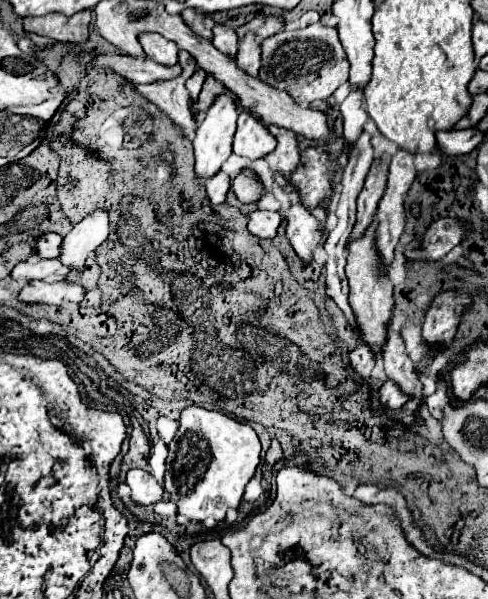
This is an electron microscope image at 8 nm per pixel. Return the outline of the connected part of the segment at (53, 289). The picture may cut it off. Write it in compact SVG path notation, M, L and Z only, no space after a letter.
M32 281L26 285L18 301L20 303L42 303L42 305L78 305L84 297L84 289L76 283L58 281L58 283L44 283L44 281Z

